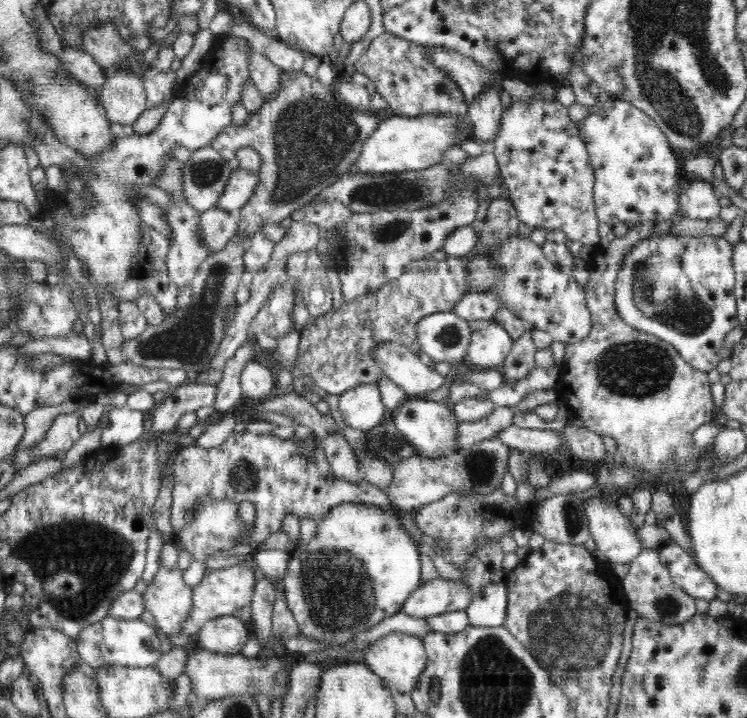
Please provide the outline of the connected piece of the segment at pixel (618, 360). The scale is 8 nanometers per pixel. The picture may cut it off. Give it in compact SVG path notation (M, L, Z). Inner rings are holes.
M655 223L637 224L626 235L616 237L608 246L600 246L588 258L589 281L584 285L585 301L591 312L592 326L584 340L565 345L565 363L560 381L554 392L571 412L584 421L586 428L600 437L612 437L616 441L617 465L638 469L648 480L666 479L668 485L675 481L675 474L692 457L699 453L694 446L693 434L704 424L712 423L718 414L711 394L708 373L696 371L680 357L680 353L664 340L644 331L636 330L620 318L614 300L614 285L626 253L641 240L652 236Z

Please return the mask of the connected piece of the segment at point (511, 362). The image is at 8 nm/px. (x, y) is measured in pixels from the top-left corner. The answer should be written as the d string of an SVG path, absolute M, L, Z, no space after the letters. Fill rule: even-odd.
M529 325L528 330L514 341L506 361L500 366L505 384L512 384L530 376L530 372L537 367L535 364L537 346L532 342L531 327L534 326Z

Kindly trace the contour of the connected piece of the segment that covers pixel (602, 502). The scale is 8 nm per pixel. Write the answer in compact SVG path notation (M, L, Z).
M597 496L584 502L584 507L590 537L608 562L629 563L642 552L644 548L638 539L637 528L610 499Z

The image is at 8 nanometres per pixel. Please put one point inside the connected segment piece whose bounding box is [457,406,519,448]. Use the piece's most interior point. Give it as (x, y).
(470, 432)

